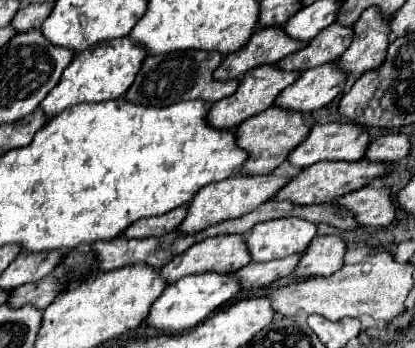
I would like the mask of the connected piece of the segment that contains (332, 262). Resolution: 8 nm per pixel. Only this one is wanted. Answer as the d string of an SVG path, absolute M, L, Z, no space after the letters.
M315 236L303 252L297 268L291 272L293 278L327 276L343 266L345 242L339 236Z

